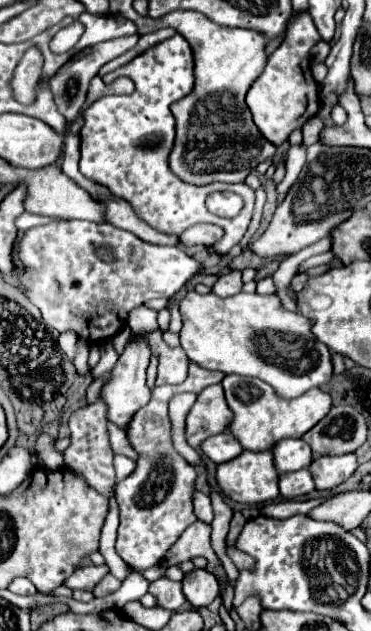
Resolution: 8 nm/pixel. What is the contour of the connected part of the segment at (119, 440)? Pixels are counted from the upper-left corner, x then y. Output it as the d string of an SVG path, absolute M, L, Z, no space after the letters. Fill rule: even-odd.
M108 422L108 438L110 438L112 450L114 450L116 454L124 454L124 456L128 456L128 458L134 458L134 456L136 456L134 450L132 450L132 446L128 444L128 438L126 438L124 428Z

